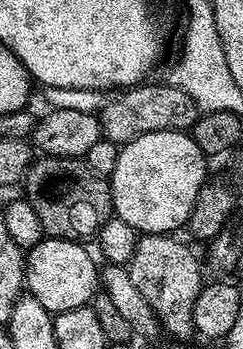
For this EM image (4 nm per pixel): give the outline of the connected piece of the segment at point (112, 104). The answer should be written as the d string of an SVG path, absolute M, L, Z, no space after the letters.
M142 83L126 88L114 101L106 100L99 110L101 135L104 140L114 141L118 147L128 141L139 139L139 135L151 135L151 131L192 130L199 116L197 104L178 85Z

